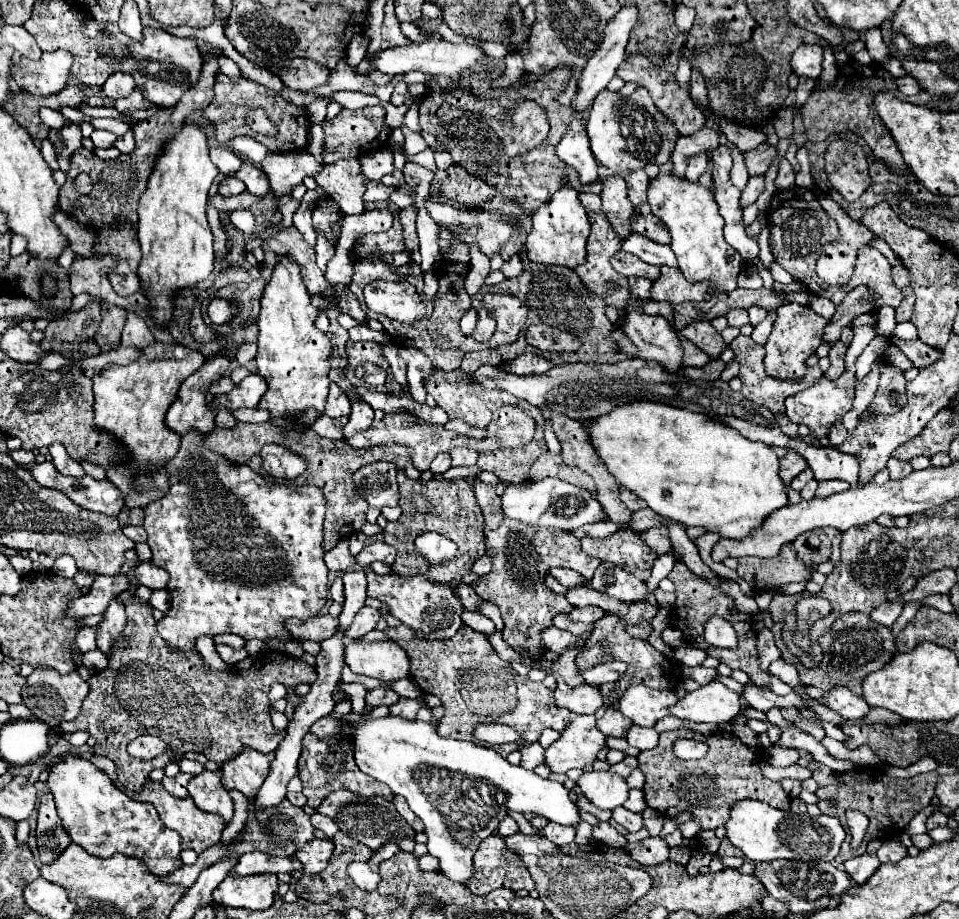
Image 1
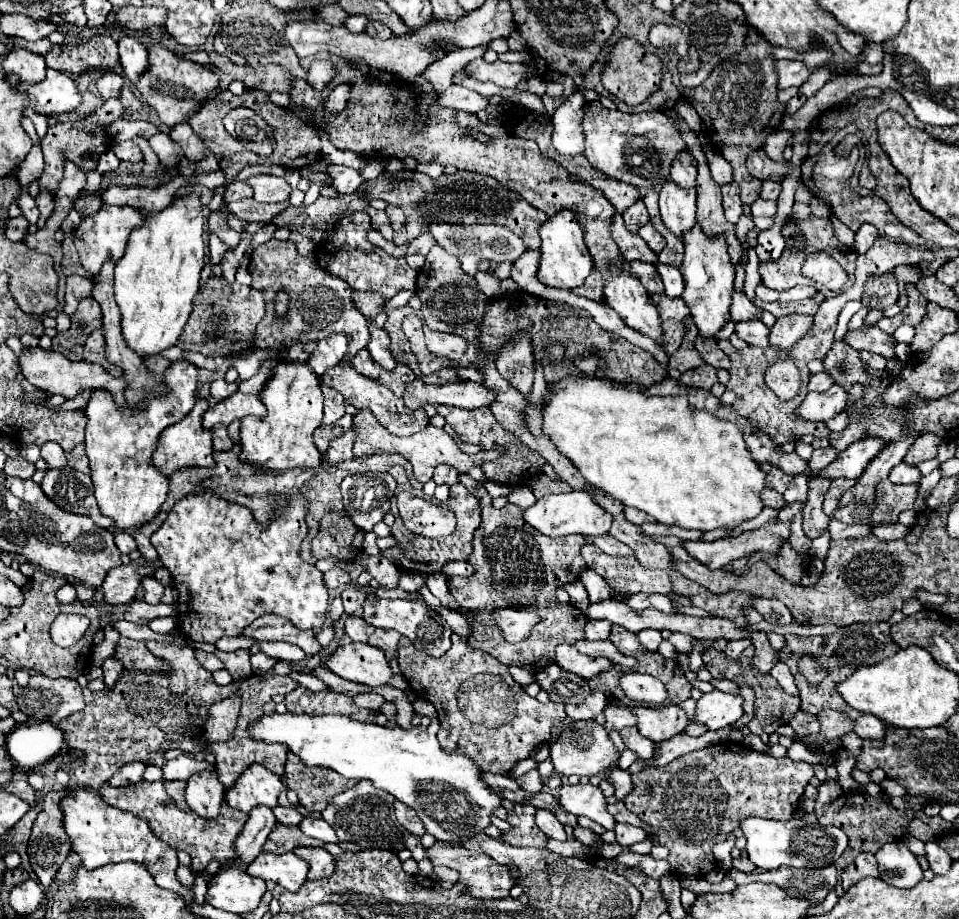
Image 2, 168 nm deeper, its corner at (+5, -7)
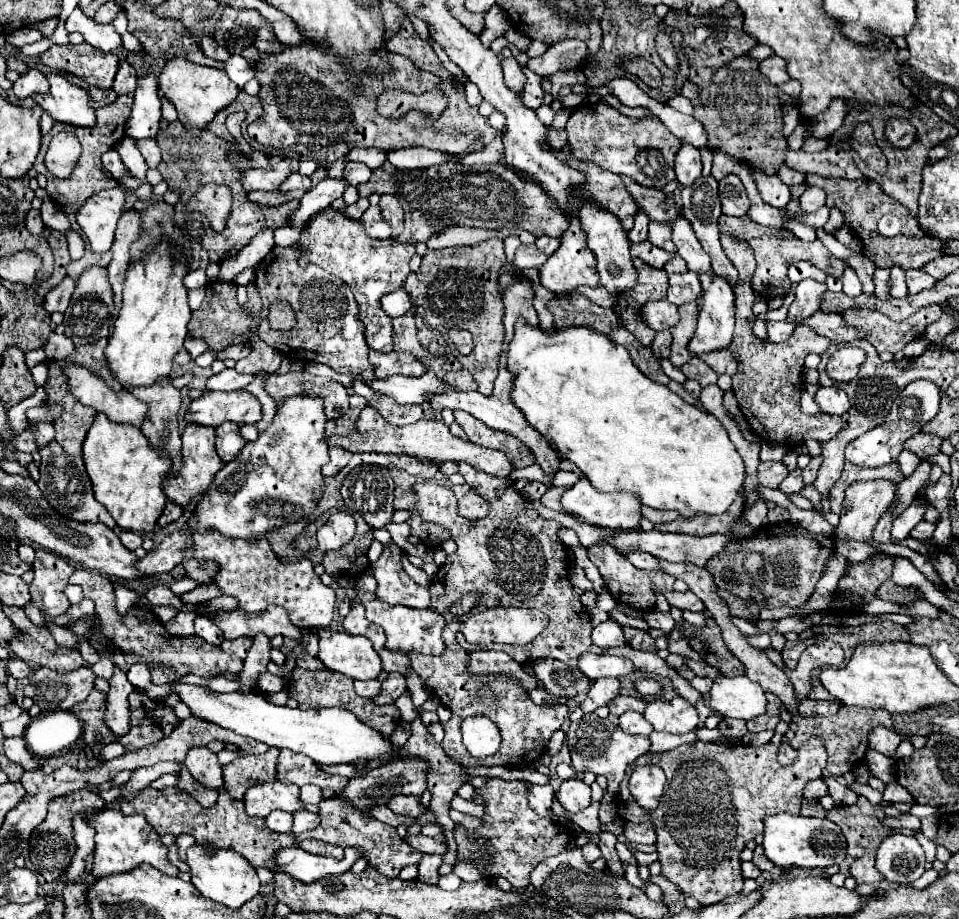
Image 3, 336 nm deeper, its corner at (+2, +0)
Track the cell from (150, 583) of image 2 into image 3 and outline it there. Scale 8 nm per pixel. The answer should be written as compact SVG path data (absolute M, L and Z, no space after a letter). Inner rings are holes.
M157 584L157 586L149 588L145 598L149 600L151 606L171 606L171 608L177 608L177 610L183 608L181 598L177 594L173 594L171 588L165 586L165 584Z

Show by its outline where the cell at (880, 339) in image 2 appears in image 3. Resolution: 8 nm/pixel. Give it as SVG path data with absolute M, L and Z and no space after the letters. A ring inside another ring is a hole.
M817 310L813 316L809 316L809 320L805 318L801 324L813 328L819 336L825 336L835 344L847 344L847 342L853 342L853 340L865 336L863 332L859 332L855 328L847 328L841 314L823 312L823 310Z

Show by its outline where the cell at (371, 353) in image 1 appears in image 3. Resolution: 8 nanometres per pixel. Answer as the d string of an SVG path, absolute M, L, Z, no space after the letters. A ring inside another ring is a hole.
M369 350L369 362L371 362L377 378L387 378L387 376L393 376L393 374L423 376L427 372L423 362L409 352L383 354L383 352Z

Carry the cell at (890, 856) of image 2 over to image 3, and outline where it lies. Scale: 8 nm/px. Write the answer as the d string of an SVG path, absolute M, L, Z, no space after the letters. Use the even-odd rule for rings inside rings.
M891 834L877 850L875 868L891 882L911 884L925 872L925 852L915 836Z

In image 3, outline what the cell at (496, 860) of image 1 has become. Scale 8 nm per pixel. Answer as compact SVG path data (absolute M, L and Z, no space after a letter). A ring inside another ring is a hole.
M423 834L417 836L405 836L403 838L411 848L423 852L423 854L441 854L445 856L447 852L447 844L445 844L445 836L437 836L437 838L427 838Z

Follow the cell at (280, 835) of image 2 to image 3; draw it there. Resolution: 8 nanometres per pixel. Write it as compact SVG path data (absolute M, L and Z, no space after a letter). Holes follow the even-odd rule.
M339 796L322 800L318 807L318 814L321 818L319 828L301 834L297 838L297 842L301 842L303 838L317 838L321 842L329 842L329 844L335 844L335 846L341 846L341 848L347 848L347 846L359 848L359 850L363 850L363 858L367 860L367 864L387 878L399 876L401 868L405 868L405 866L419 864L421 852L409 848L405 842L395 838L395 830L389 824L375 826L375 818L365 816L359 808L351 806L349 802L343 802Z

